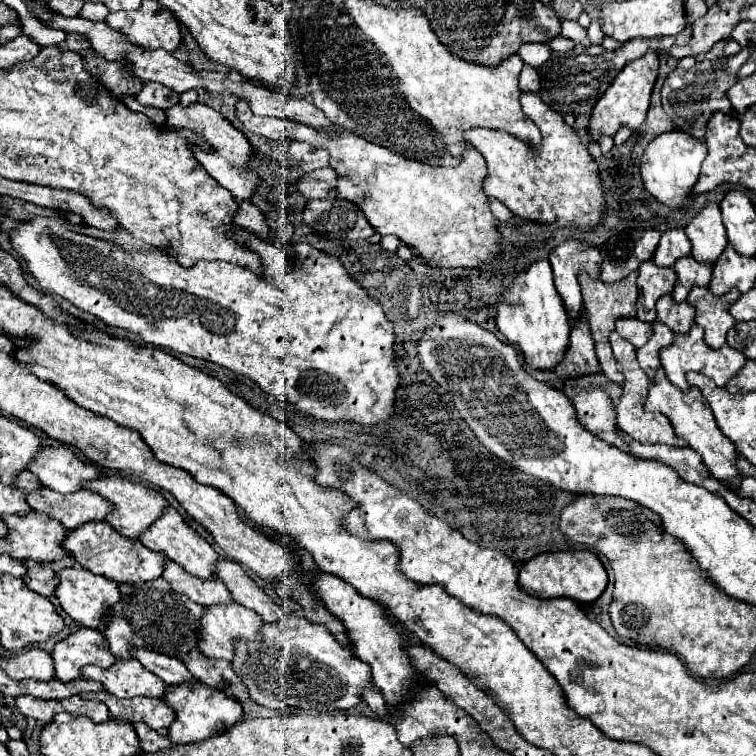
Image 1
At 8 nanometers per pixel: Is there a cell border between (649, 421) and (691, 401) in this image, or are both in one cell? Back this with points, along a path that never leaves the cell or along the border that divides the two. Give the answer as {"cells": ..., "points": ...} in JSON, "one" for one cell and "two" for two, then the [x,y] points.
{"cells":"two","points":[[651,381],[645,409],[648,412],[659,412],[667,416],[674,427],[676,436],[685,440],[689,447]]}

